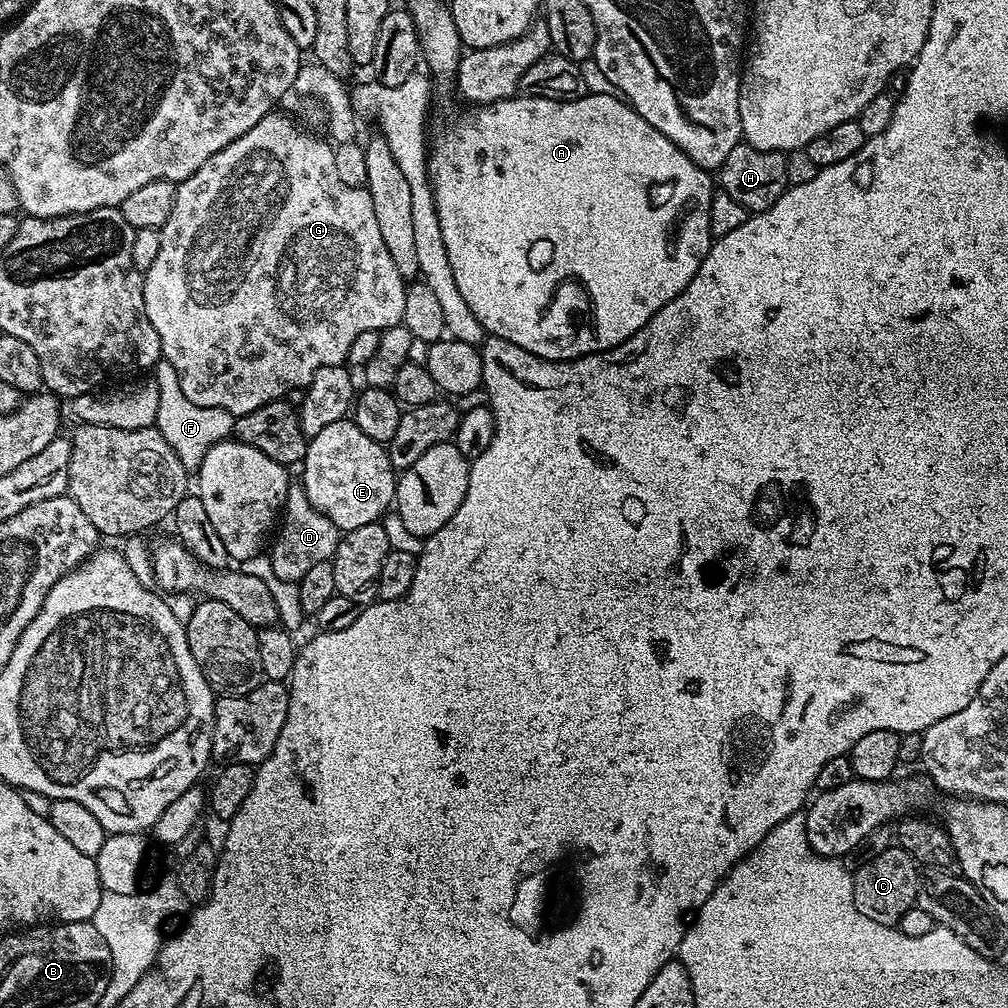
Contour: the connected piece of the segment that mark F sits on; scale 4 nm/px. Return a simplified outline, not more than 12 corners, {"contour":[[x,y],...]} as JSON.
{"contour":[[161,359],[155,428],[189,470],[234,432],[234,417],[182,394]]}

